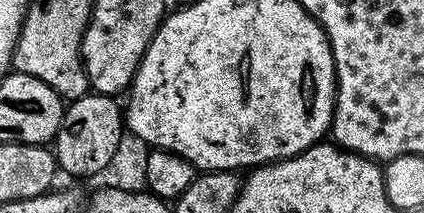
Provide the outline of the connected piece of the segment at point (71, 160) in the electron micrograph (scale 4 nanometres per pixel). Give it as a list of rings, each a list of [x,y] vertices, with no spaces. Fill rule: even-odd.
[[[88,94],[70,101],[63,109],[61,126],[53,141],[56,165],[71,176],[98,177],[116,153],[124,133],[125,112],[116,97]]]

